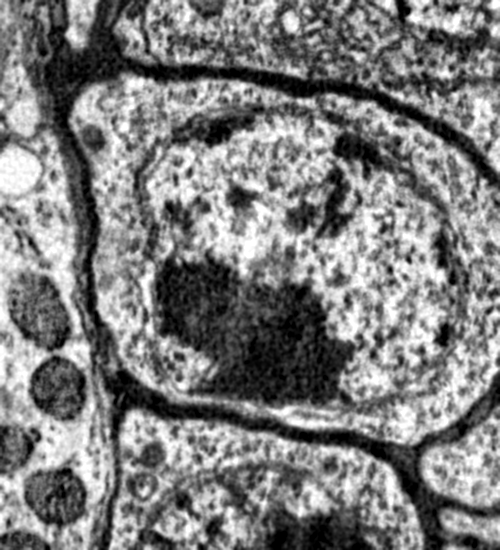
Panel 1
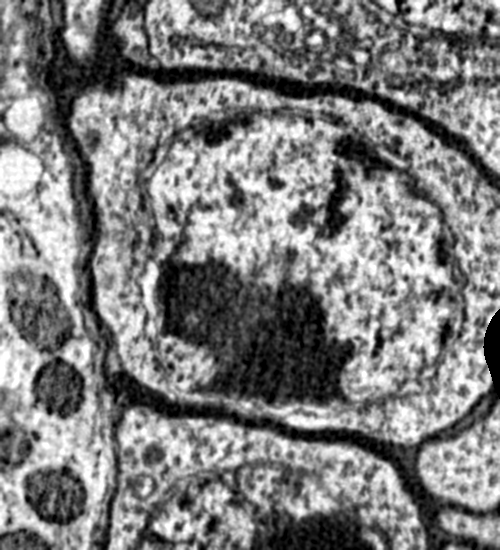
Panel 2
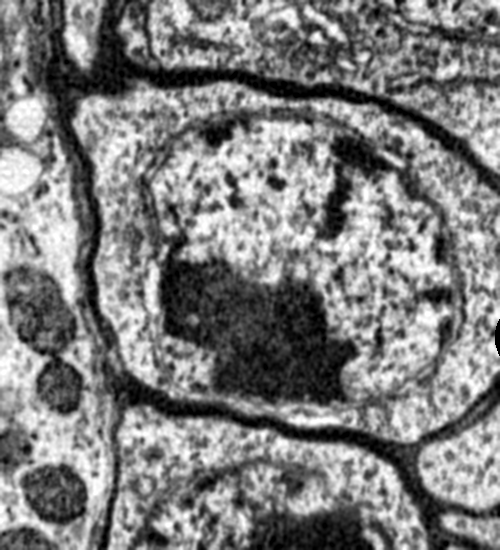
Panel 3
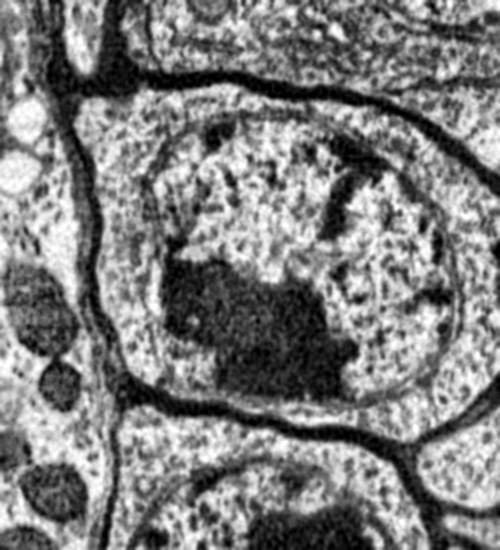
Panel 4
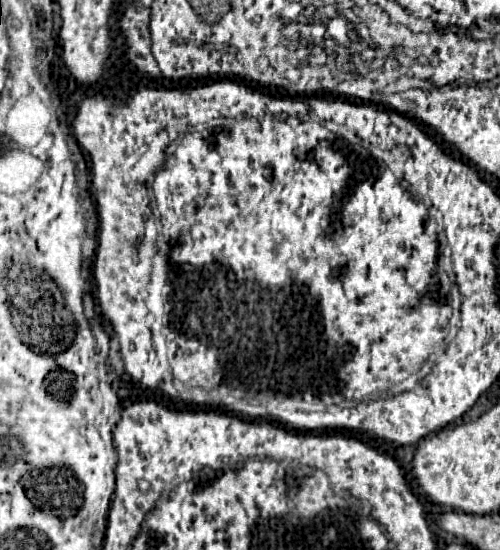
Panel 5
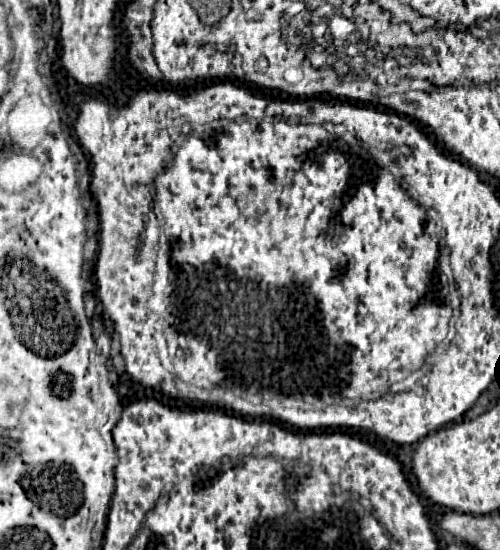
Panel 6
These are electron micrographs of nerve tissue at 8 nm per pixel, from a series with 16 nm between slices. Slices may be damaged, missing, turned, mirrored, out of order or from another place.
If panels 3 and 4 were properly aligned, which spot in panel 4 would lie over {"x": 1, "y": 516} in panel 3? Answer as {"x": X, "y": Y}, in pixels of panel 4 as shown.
{"x": 1, "y": 516}

